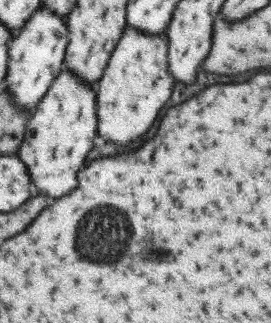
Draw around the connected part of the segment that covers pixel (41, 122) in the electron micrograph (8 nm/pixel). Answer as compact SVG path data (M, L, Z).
M63 68L51 88L39 101L25 126L23 142L16 156L27 165L37 193L59 199L77 187L77 171L85 168L85 157L93 149L98 132L96 89L81 84L69 69Z

